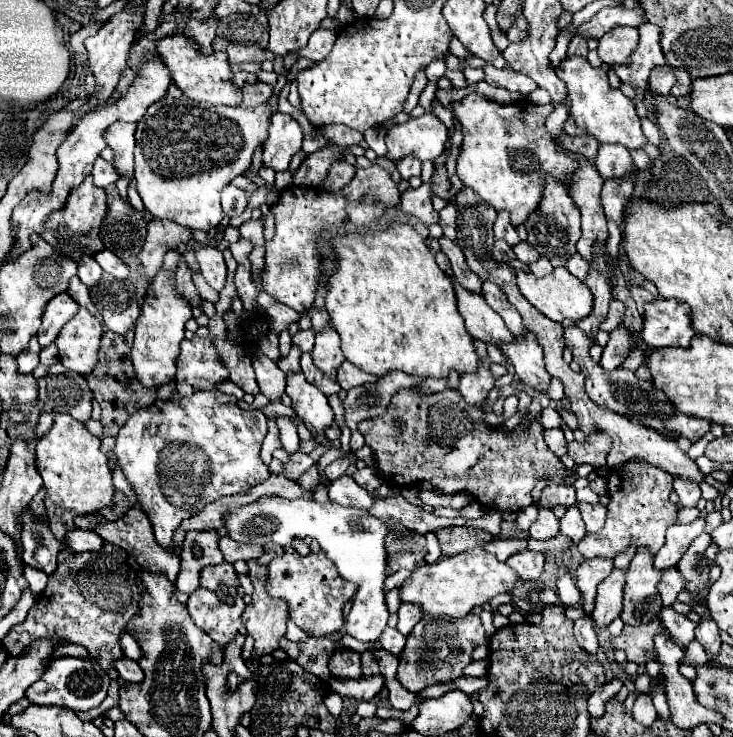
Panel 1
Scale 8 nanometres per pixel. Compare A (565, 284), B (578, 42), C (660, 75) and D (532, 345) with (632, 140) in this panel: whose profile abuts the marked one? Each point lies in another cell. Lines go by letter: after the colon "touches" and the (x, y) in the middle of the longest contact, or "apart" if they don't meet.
A: apart
B: touches (577, 54)
C: apart
D: apart

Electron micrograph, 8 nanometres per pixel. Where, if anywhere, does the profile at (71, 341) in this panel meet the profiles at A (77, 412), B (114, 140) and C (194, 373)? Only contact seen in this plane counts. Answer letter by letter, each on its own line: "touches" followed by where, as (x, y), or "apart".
A: touches (71, 370)
B: apart
C: apart

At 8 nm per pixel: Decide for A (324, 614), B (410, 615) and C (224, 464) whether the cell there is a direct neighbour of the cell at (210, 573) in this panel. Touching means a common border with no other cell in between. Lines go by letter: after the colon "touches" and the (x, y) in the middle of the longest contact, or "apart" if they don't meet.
A: apart
B: apart
C: apart

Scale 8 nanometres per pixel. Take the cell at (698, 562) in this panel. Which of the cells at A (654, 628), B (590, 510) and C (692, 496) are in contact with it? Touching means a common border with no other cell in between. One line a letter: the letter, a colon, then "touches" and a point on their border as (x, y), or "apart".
A: apart
B: apart
C: apart

